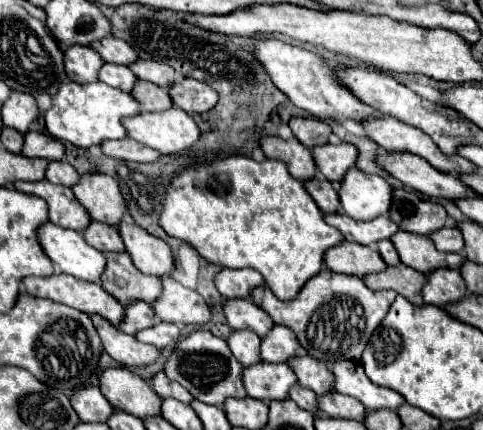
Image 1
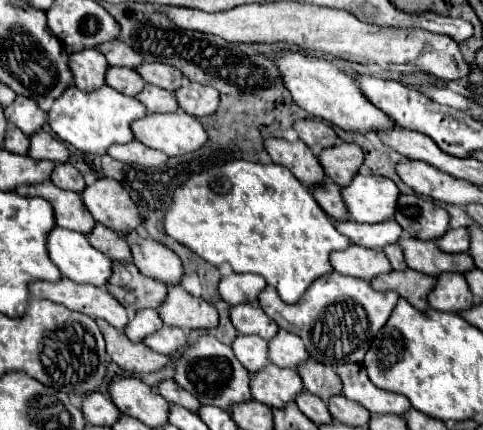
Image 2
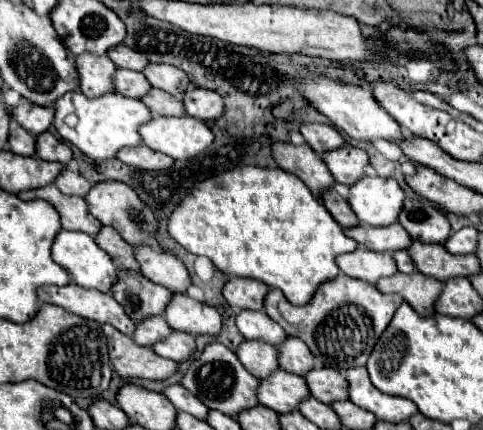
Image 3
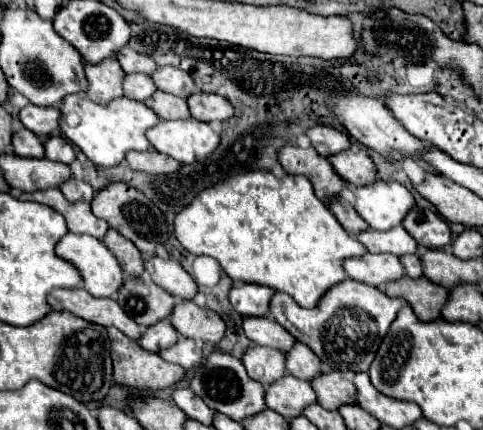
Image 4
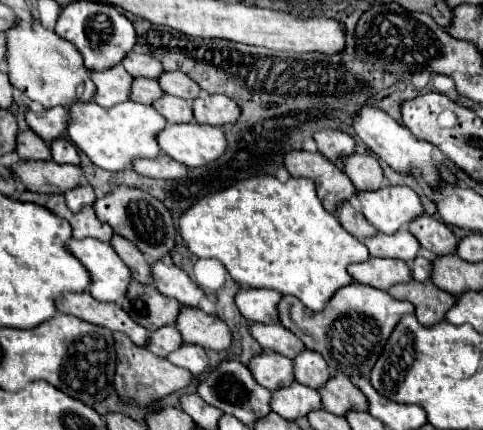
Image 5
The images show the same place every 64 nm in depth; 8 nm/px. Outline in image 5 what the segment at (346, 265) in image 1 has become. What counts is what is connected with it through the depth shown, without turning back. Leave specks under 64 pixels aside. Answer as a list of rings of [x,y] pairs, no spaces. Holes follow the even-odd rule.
[[[370,256],[366,262],[350,264],[348,272],[352,274],[356,282],[378,288],[378,290],[388,290],[394,284],[412,280],[410,266],[404,260],[390,260],[390,258]]]

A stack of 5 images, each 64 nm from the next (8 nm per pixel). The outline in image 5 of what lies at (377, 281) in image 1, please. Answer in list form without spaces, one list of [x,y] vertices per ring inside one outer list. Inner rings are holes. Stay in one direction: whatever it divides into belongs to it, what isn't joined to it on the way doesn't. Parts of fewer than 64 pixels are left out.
[[[410,280],[408,284],[396,284],[396,286],[392,286],[392,290],[388,290],[388,294],[392,298],[412,302],[416,308],[414,314],[420,320],[420,324],[424,324],[424,326],[432,326],[432,324],[446,320],[448,308],[452,308],[456,304],[456,298],[452,294],[436,288],[432,284],[432,280],[426,280],[426,282]]]

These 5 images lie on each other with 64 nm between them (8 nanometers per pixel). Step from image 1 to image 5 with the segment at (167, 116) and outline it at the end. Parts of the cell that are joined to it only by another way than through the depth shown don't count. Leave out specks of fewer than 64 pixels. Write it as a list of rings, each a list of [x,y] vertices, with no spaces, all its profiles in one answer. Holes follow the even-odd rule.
[[[168,124],[156,134],[160,150],[188,168],[206,166],[226,150],[226,136],[216,126],[204,124]]]

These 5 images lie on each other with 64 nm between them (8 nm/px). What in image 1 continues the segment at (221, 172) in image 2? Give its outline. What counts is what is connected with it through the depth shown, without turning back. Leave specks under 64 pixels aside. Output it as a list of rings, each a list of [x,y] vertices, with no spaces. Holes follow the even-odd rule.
[[[226,156],[212,162],[194,162],[172,178],[162,204],[158,224],[168,236],[192,244],[204,260],[222,268],[258,270],[266,286],[280,300],[292,300],[306,280],[322,270],[324,252],[344,240],[336,228],[324,222],[320,208],[306,192],[304,184],[288,174],[282,160],[266,158],[264,162],[254,162],[248,156]]]

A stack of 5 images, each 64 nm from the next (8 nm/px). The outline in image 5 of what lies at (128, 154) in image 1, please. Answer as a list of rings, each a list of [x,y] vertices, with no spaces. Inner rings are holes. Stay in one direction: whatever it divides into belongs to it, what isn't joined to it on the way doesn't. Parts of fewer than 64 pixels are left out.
[[[166,154],[156,156],[154,160],[148,160],[148,158],[134,160],[134,162],[132,162],[132,168],[134,168],[138,174],[150,176],[150,178],[164,178],[164,180],[182,178],[182,176],[186,176],[186,170],[188,170],[184,164],[172,160],[172,158],[166,156]]]

